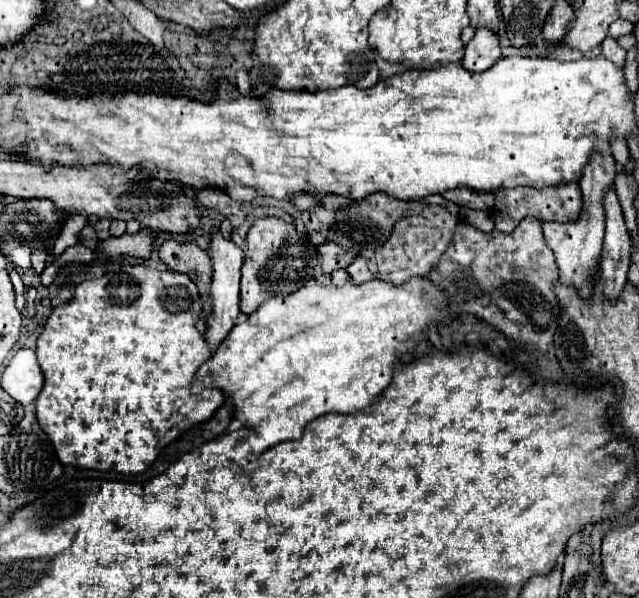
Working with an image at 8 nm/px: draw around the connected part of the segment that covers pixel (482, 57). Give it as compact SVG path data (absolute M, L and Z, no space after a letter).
M478 28L476 36L466 44L462 66L470 72L484 72L500 58L498 36L488 28Z

